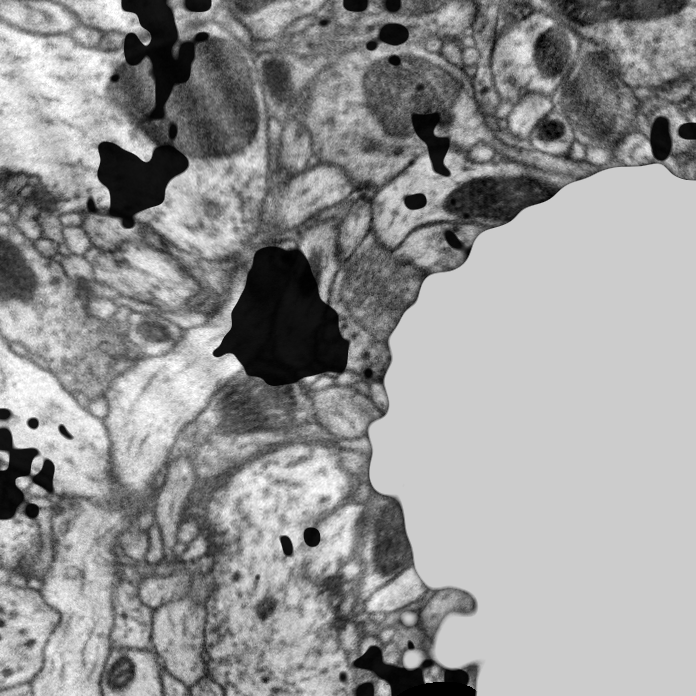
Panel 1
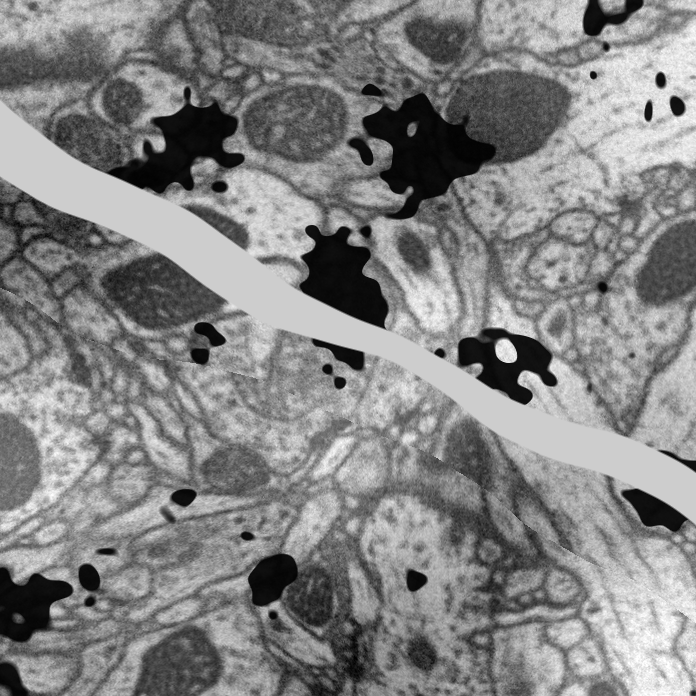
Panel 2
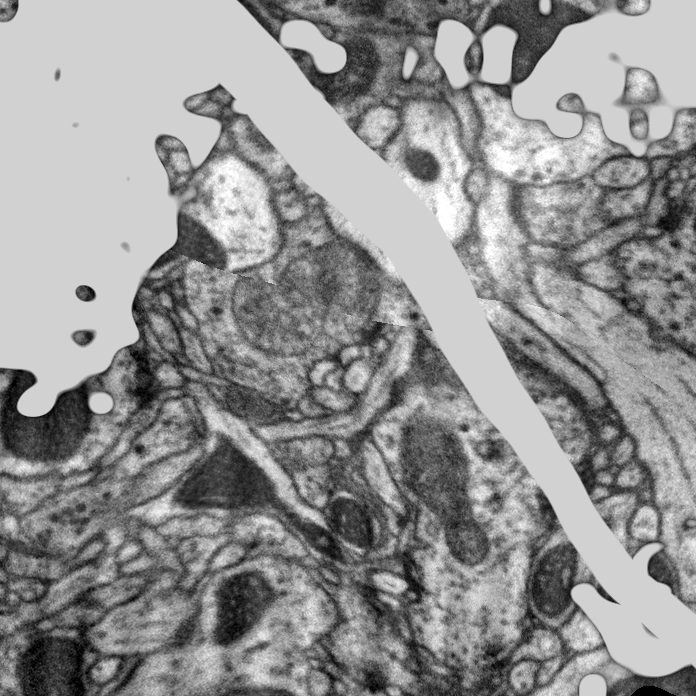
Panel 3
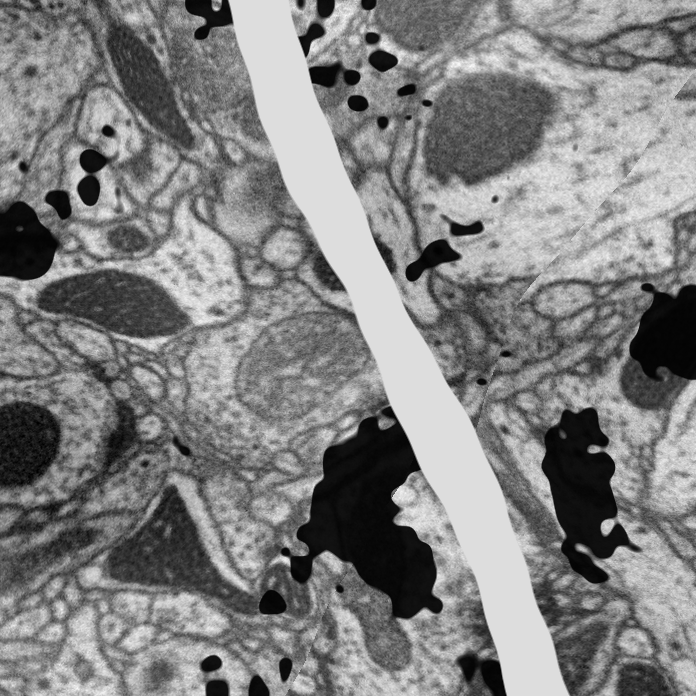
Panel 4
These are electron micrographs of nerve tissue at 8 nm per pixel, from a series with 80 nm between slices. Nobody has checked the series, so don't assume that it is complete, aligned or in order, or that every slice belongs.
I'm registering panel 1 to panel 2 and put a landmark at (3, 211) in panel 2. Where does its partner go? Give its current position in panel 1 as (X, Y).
(648, 98)

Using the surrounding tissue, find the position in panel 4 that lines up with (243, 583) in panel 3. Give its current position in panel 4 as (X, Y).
(157, 662)

